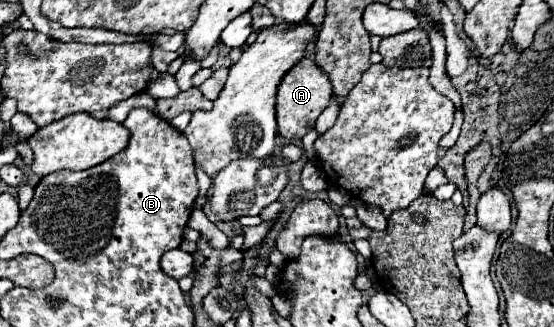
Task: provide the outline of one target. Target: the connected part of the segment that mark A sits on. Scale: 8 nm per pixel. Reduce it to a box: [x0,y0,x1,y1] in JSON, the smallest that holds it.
[276,56,332,140]

